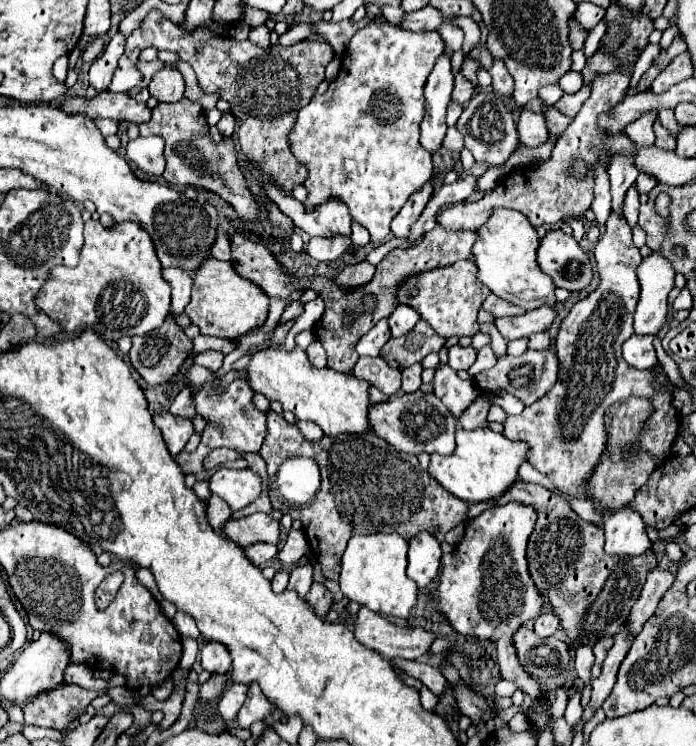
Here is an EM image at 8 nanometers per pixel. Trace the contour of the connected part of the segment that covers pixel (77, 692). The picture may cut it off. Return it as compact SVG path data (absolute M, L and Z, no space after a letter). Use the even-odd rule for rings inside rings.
M63 684L51 692L43 692L29 700L22 707L25 722L63 730L73 720L73 716L79 716L81 710L87 708L89 702L97 696L101 696L101 692L91 692L75 684Z

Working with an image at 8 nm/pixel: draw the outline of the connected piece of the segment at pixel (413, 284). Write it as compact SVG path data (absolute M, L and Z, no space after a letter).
M461 260L447 268L437 268L437 270L421 272L419 276L407 278L397 292L397 298L401 304L413 306L421 314L421 318L433 326L433 330L439 336L443 338L469 336L471 338L479 332L477 314L483 300L489 294L491 294L489 288L477 280L477 266L473 264L473 260Z

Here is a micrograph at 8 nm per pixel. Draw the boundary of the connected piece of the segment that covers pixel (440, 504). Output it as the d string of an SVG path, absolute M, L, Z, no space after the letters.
M273 410L265 412L267 418L267 436L259 450L267 462L267 472L275 478L277 468L291 456L313 458L321 470L321 488L309 506L283 506L283 496L271 484L269 496L273 508L289 512L293 518L303 522L303 532L311 546L311 552L321 564L321 572L329 580L339 578L341 556L345 552L347 540L355 534L375 534L375 532L397 532L405 540L411 540L419 530L431 532L439 542L443 536L457 524L467 520L469 504L455 498L451 492L445 492L437 480L419 468L417 456L397 452L385 440L367 434L341 434L337 438L323 436L317 442L303 438L301 430L295 424L287 424L283 416Z

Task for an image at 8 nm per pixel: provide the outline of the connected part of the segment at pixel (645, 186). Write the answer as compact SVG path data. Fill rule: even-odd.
M639 174L637 182L635 182L635 188L637 188L639 194L647 194L655 184L657 184L655 178L651 178L651 176L647 176L647 174Z

